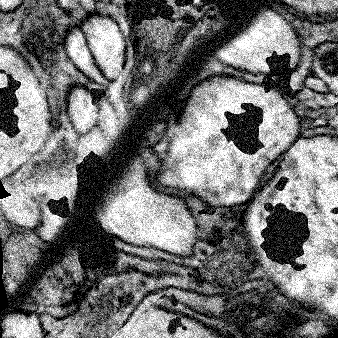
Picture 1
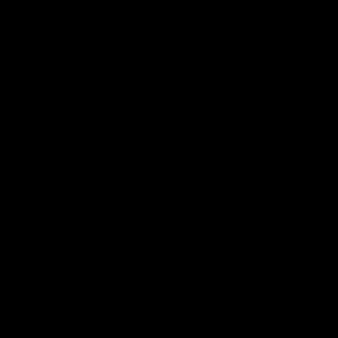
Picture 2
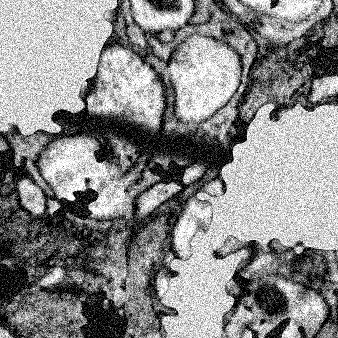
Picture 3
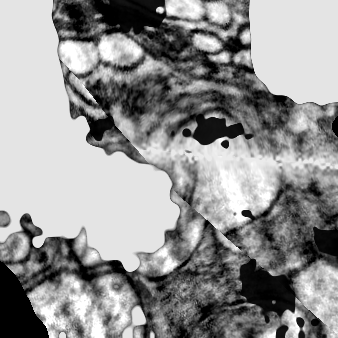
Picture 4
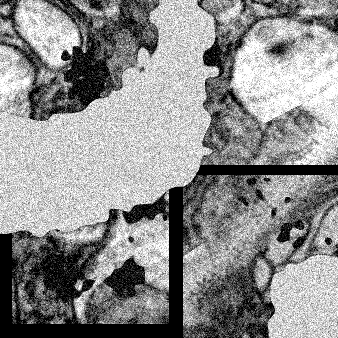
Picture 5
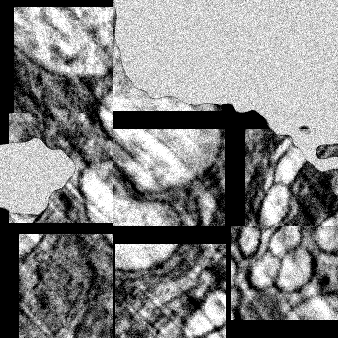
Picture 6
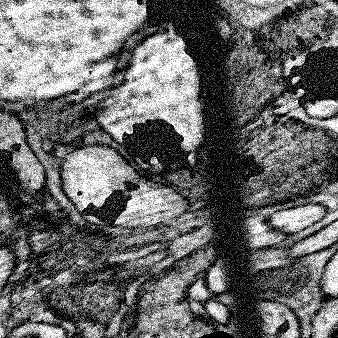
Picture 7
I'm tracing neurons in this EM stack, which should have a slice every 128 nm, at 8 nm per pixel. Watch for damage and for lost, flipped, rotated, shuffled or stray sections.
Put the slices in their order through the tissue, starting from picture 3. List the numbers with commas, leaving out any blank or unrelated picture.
3, 7, 1, 6, 4, 5

